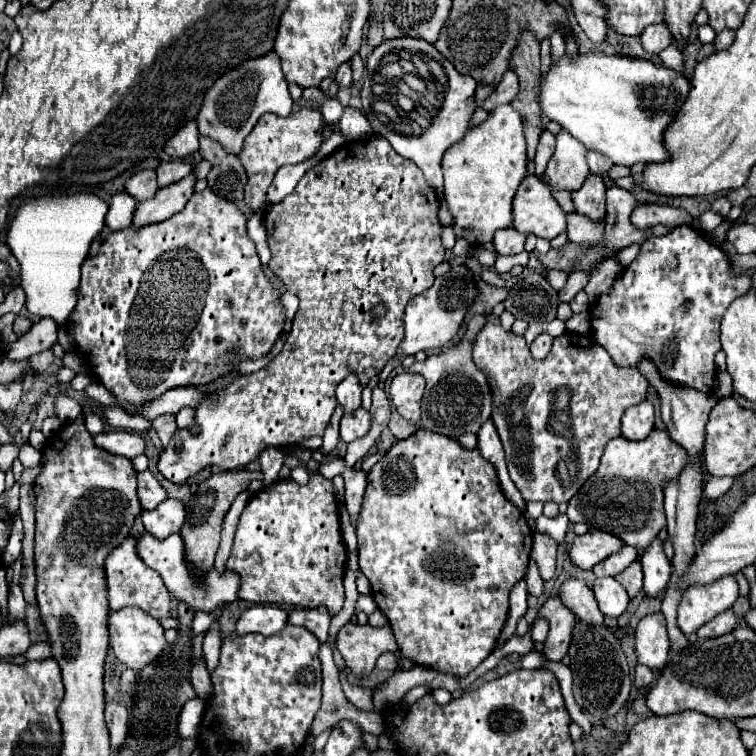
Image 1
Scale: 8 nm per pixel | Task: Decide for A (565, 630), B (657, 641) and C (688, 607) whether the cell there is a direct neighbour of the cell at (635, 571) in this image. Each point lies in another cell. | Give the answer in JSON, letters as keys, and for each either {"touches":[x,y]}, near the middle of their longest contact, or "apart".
{"A":"apart","B":"apart","C":"apart"}

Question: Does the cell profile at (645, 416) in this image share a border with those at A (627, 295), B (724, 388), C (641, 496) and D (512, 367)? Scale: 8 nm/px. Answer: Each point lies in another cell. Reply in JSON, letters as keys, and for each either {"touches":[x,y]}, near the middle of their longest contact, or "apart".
{"A":"apart","B":"apart","C":{"touches":[636,440]},"D":{"touches":[625,411]}}

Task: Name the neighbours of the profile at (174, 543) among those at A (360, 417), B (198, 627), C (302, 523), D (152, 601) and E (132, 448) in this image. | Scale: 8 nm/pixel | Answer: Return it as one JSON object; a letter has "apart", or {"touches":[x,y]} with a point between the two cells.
{"A":"apart","B":{"touches":[207,612]},"C":{"touches":[238,577]},"D":{"touches":[149,567]},"E":"apart"}

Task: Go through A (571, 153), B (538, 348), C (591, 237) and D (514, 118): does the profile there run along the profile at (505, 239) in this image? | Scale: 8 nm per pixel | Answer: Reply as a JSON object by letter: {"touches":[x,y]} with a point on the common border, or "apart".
{"A":"apart","B":"apart","C":"apart","D":{"touches":[499,229]}}

